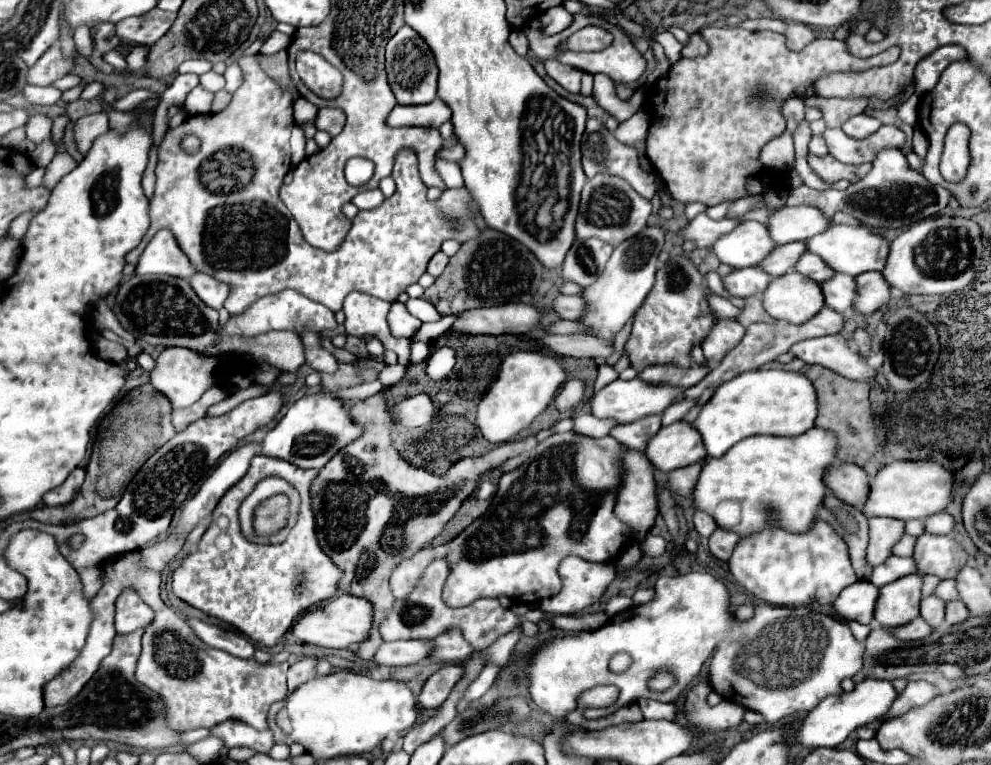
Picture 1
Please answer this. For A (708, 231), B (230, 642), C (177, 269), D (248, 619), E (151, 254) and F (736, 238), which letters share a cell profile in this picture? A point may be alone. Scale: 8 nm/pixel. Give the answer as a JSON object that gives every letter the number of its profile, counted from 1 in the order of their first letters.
{"A":1,"B":2,"C":3,"D":4,"E":3,"F":5}

